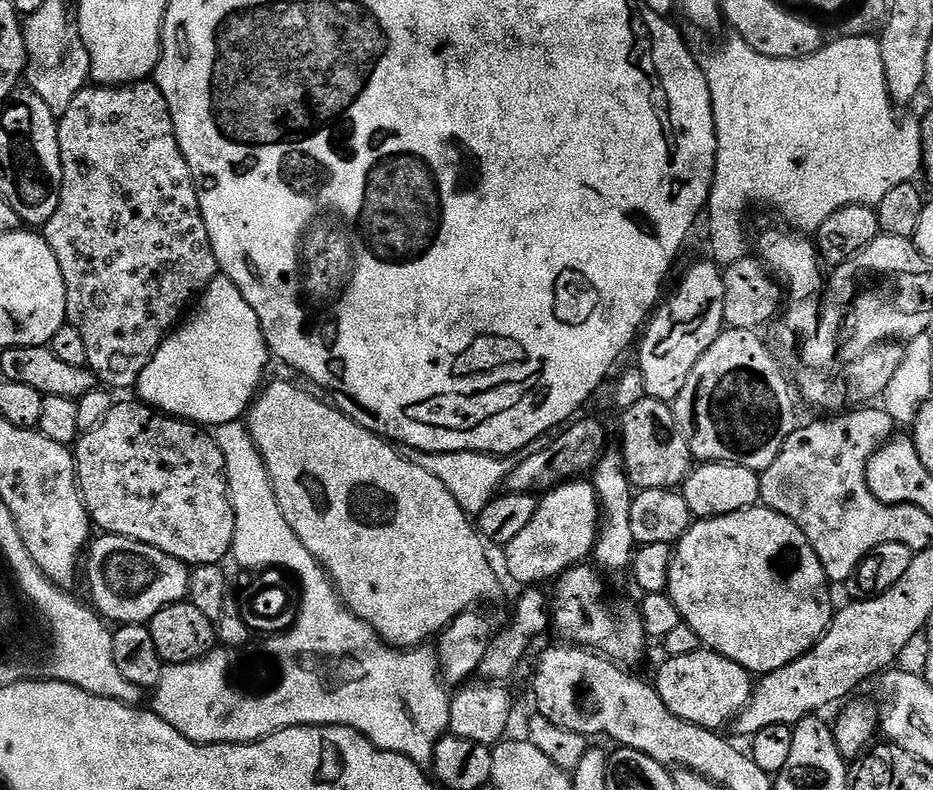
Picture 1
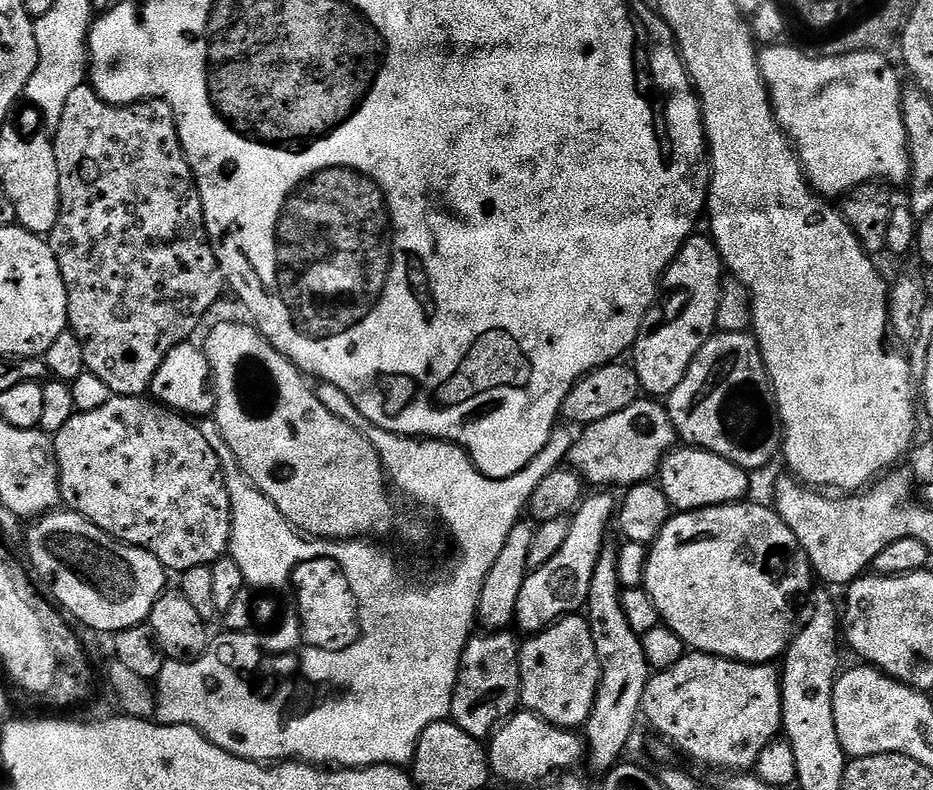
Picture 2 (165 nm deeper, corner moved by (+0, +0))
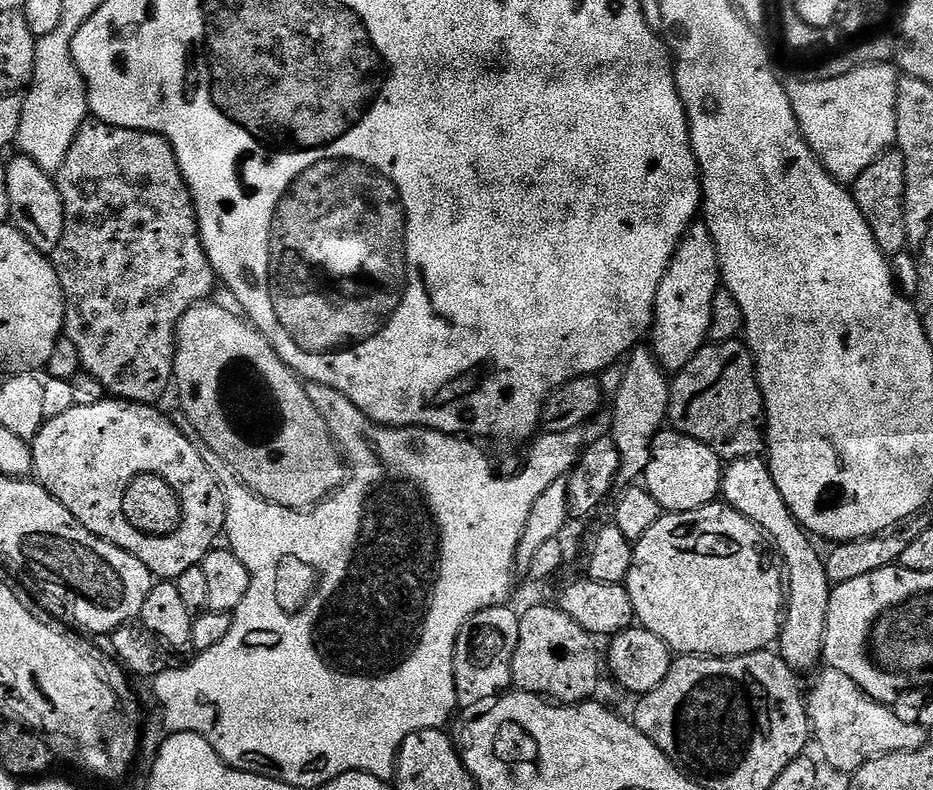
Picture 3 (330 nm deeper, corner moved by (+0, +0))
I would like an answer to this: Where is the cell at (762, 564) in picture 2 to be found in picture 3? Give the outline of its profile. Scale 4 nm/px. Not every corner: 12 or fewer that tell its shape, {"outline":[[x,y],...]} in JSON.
{"outline":[[723,502],[632,550],[639,627],[745,656],[782,625],[759,526]]}

